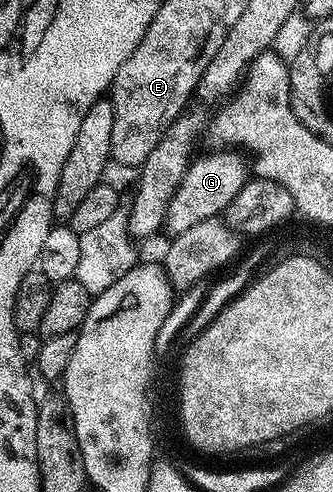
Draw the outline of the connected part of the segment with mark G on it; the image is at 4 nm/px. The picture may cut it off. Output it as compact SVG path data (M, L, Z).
M230 148L222 149L226 150L218 150L215 152L215 154L206 154L203 156L203 158L202 155L195 157L194 161L191 162L190 167L188 168L188 172L186 173L186 175L184 176L184 180L180 184L180 188L176 188L176 196L174 196L170 201L170 204L168 206L168 212L166 213L165 229L167 231L170 230L169 233L171 235L176 235L179 234L180 232L188 232L188 228L192 228L192 224L200 224L201 222L203 222L204 220L208 220L209 218L218 218L219 215L223 213L223 211L226 211L226 209L228 208L228 204L232 204L232 200L236 200L236 196L240 192L240 188L244 188L244 184L250 181L252 177L252 170L251 167L248 165L248 162L247 162L248 167L246 167L245 160L242 159L240 155L238 155L241 153L235 152L233 149Z

